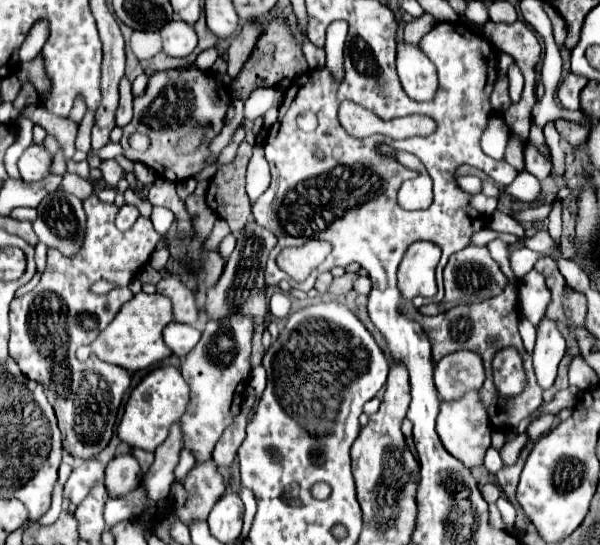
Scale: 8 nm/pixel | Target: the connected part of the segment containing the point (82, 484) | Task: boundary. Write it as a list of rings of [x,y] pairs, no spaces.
[[[87,460],[87,462],[79,464],[77,468],[73,468],[69,480],[65,482],[63,496],[69,498],[69,502],[73,506],[79,504],[79,500],[83,500],[87,496],[87,492],[91,490],[93,482],[103,480],[103,472],[105,472],[105,466],[101,462]]]

